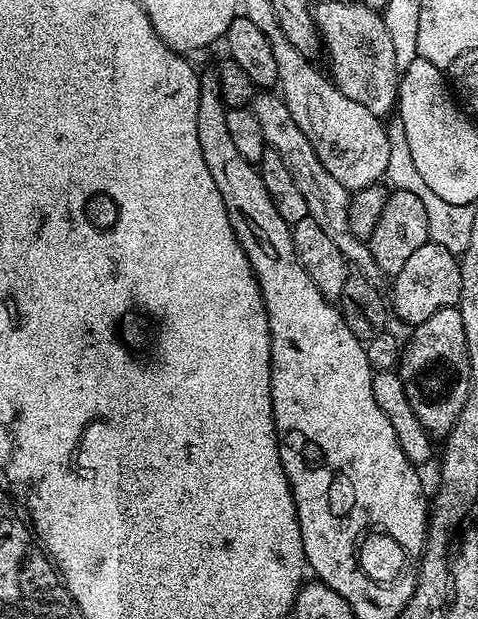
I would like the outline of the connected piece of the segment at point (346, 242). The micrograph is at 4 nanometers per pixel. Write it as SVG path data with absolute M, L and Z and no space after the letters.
M274 90L259 91L248 105L250 112L256 116L260 131L264 134L267 148L276 150L276 154L284 158L284 166L288 166L292 178L296 178L296 186L300 189L300 194L304 194L304 202L308 202L308 216L314 219L316 226L320 226L320 230L324 230L324 234L328 234L328 238L336 242L340 254L344 254L347 262L361 275L367 276L372 282L381 281L383 274L380 266L374 264L369 243L356 238L356 234L352 234L352 226L348 226L351 189L340 186L340 182L336 182L336 178L332 178L332 174L324 170L320 158L316 158L316 150L312 142L308 142L308 134L304 134L304 130L296 126L296 118L292 118L290 104L282 101L276 93L277 91Z

